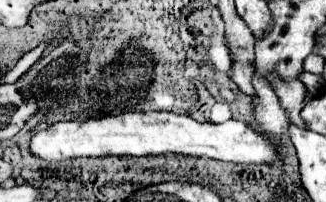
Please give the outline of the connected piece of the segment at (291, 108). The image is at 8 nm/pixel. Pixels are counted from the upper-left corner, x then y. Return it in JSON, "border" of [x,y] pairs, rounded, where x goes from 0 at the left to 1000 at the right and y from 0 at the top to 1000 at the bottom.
{"border":[[[834,371],[834,401],[847,421],[847,450],[853,450],[853,480],[859,480],[859,510],[865,530],[877,540],[877,569],[890,599],[902,599],[914,629],[933,629],[933,599],[920,589],[920,540],[933,530],[933,411],[920,391],[896,391],[883,411],[859,401],[847,371]]]}

